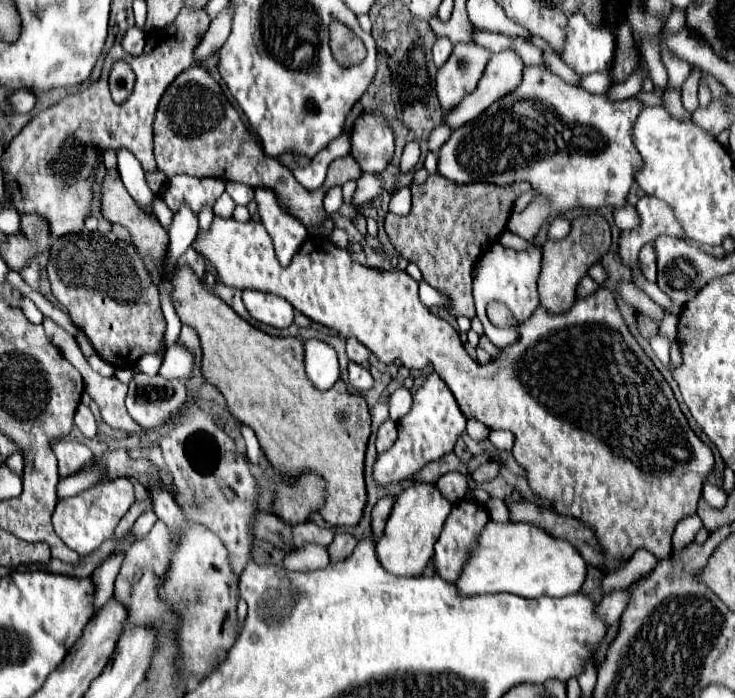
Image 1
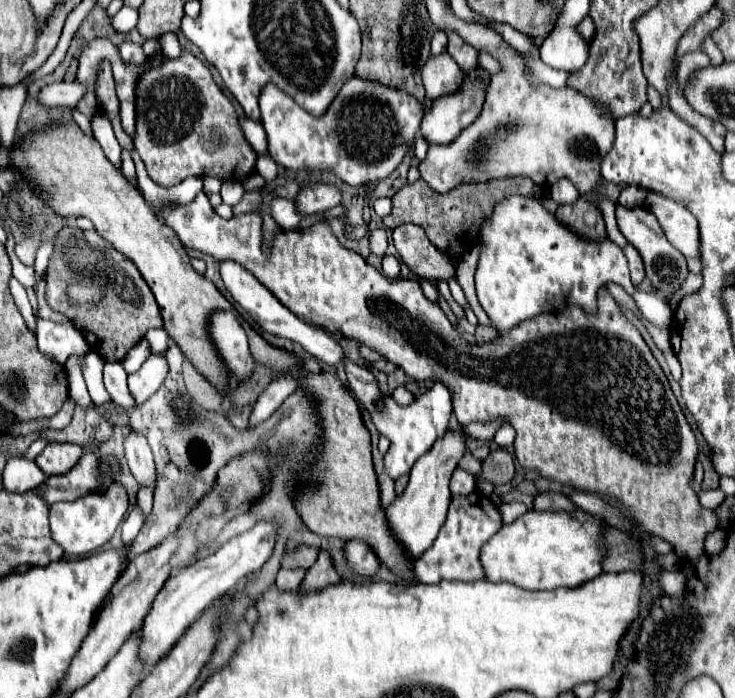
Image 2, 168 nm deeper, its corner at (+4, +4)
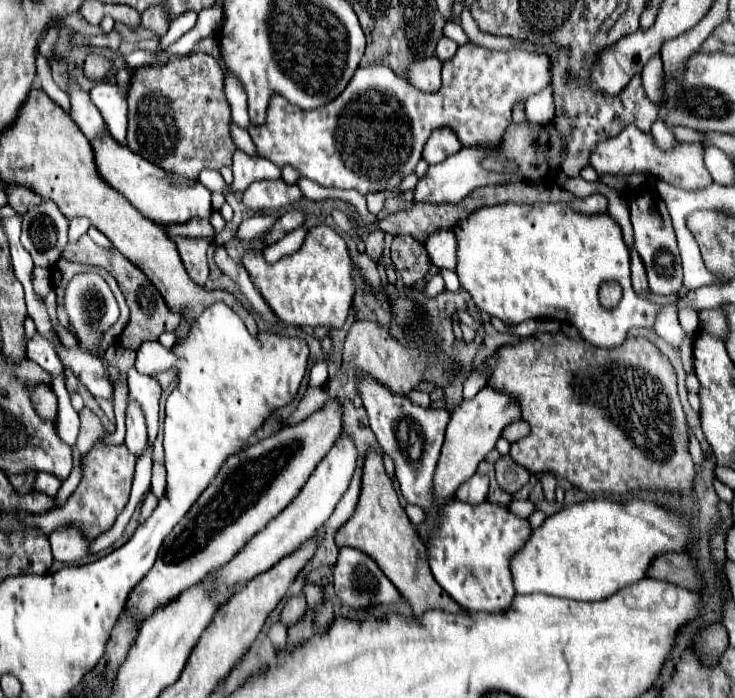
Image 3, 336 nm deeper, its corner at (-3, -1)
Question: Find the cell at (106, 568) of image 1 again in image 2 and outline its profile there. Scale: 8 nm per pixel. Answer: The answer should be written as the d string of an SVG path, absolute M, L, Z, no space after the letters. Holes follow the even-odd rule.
M135 503L133 509L131 509L131 513L127 515L127 519L125 519L123 525L121 525L121 531L123 531L123 543L125 543L125 545L131 543L131 541L137 537L137 533L139 533L139 529L141 529L143 521L145 521L145 515L143 515L143 511L139 509L139 505Z

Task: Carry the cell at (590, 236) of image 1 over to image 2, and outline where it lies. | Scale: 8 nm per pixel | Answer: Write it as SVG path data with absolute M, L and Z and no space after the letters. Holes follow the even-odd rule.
M579 197L575 203L559 205L555 217L587 239L599 241L605 237L605 223L601 211L583 197Z

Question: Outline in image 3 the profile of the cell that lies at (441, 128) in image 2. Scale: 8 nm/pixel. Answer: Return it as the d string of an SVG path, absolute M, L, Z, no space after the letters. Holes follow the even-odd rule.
M446 126L436 128L424 146L422 158L428 164L438 164L438 162L446 160L448 156L456 154L460 148L462 148L462 144L460 144L460 140L452 128L446 128Z

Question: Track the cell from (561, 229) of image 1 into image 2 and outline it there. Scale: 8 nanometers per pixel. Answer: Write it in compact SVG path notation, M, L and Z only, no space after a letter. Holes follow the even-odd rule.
M563 178L553 184L550 195L559 205L574 203L580 196L576 187L567 178Z

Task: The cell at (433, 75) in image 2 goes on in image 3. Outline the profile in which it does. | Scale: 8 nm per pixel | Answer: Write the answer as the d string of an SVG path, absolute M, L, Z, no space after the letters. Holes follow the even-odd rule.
M428 56L424 60L412 62L408 68L408 80L422 92L440 90L440 60L436 56Z

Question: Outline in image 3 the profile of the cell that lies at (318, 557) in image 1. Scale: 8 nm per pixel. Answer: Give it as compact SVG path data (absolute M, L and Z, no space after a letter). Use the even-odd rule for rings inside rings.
M304 594L292 596L292 598L286 602L284 610L282 610L282 620L284 620L286 626L290 626L290 624L298 622L298 620L304 616L304 612L306 612L306 598L304 598Z

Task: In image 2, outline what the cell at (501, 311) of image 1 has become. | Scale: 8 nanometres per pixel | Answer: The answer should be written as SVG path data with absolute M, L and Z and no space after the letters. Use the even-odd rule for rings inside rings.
M197 193L197 197L189 203L189 205L171 205L171 207L161 207L157 211L157 215L165 221L165 225L169 225L177 237L181 239L181 243L187 247L187 249L197 249L197 251L203 251L211 257L215 257L217 261L223 261L223 259L233 259L237 261L239 265L247 265L247 269L259 279L261 285L265 285L291 313L295 313L297 317L313 323L313 325L319 325L331 333L343 333L345 337L353 339L353 341L359 341L375 351L379 351L383 357L387 357L391 363L395 363L397 367L401 367L409 379L413 381L441 381L443 385L447 385L453 393L453 401L455 401L455 415L457 415L457 421L461 425L467 425L471 423L471 419L497 419L497 417L507 417L509 423L513 425L513 429L517 431L517 437L515 437L515 457L517 461L525 467L525 469L537 469L543 477L547 479L553 479L553 481L559 481L559 483L565 483L565 485L571 485L571 487L577 487L577 489L583 489L583 491L593 491L593 493L605 493L605 495L611 495L615 499L619 499L629 511L631 515L635 517L635 521L639 525L643 525L651 535L657 535L661 537L663 541L667 541L669 545L673 545L677 557L681 561L689 561L689 559L695 559L695 557L701 557L705 553L705 537L709 533L713 533L717 527L719 527L719 519L715 517L715 513L711 513L709 509L701 507L699 503L699 497L697 493L691 489L691 479L693 479L693 465L695 465L695 459L697 459L697 439L669 387L669 381L663 373L663 369L659 367L659 363L655 361L651 349L647 347L647 343L643 341L641 333L627 321L627 317L621 313L617 301L611 297L611 293L607 291L607 287L601 287L599 289L599 313L597 315L587 315L583 313L579 307L567 307L563 311L559 311L557 315L555 313L547 313L547 315L539 315L539 317L533 317L533 319L527 319L519 325L515 325L515 329L507 331L507 333L501 333L495 341L491 343L485 343L485 345L471 345L469 341L465 341L461 337L461 333L449 323L449 319L445 317L445 313L441 311L439 305L433 305L425 295L423 295L423 289L421 285L415 281L415 279L387 279L381 271L377 271L373 265L369 265L359 253L343 247L337 237L333 235L329 223L325 221L319 221L315 223L313 227L309 229L279 229L279 233L275 233L273 241L271 241L271 253L265 255L261 251L263 247L263 219L259 213L245 213L245 215L237 215L229 221L221 219L211 203L207 201L207 195L205 193Z

